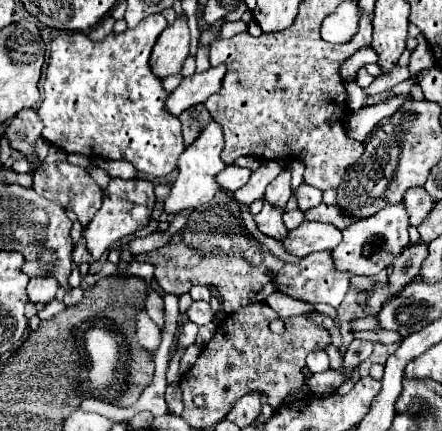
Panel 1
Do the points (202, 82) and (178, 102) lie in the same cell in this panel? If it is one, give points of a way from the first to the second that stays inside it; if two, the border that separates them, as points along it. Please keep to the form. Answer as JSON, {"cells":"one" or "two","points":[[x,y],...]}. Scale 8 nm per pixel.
{"cells":"one","points":[[188,88]]}

